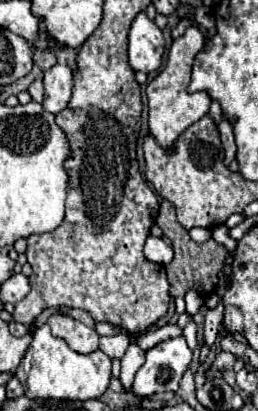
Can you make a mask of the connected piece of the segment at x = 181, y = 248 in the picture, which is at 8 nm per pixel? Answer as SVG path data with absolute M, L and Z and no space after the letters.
M165 199L161 201L159 217L157 217L155 223L169 237L169 241L173 245L173 251L175 251L173 261L165 267L169 283L171 283L171 297L183 297L189 289L195 289L197 293L201 293L201 297L207 297L209 293L213 293L215 287L217 287L217 273L225 265L225 257L227 257L225 247L215 243L213 237L207 239L205 243L191 241L189 235L187 235L187 229L175 217L175 207L169 201L165 201Z

